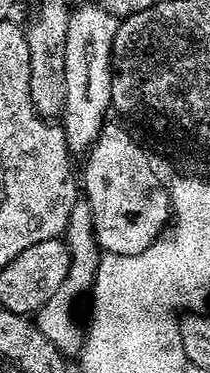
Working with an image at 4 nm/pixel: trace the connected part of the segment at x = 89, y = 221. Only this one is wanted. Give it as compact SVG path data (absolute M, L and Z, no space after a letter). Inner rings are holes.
M79 200L75 208L71 208L71 216L67 216L67 228L63 235L63 241L67 244L69 255L71 256L71 268L67 268L67 280L59 284L55 296L43 304L43 308L38 310L35 321L39 332L43 332L67 356L77 356L81 353L83 341L83 326L77 323L77 318L73 315L73 305L81 297L88 295L93 288L93 281L97 275L97 265L101 262L103 253L97 244L97 236L93 231L93 216L89 203Z

